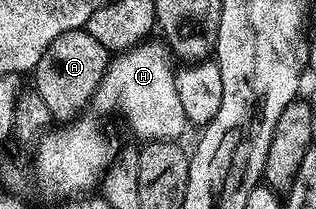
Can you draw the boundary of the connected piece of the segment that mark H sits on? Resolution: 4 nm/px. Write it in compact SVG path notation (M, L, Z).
M142 42L133 48L114 55L96 91L91 108L99 115L117 111L125 119L125 124L138 136L138 141L176 141L187 129L183 106L179 103L177 72L174 57L164 43Z

